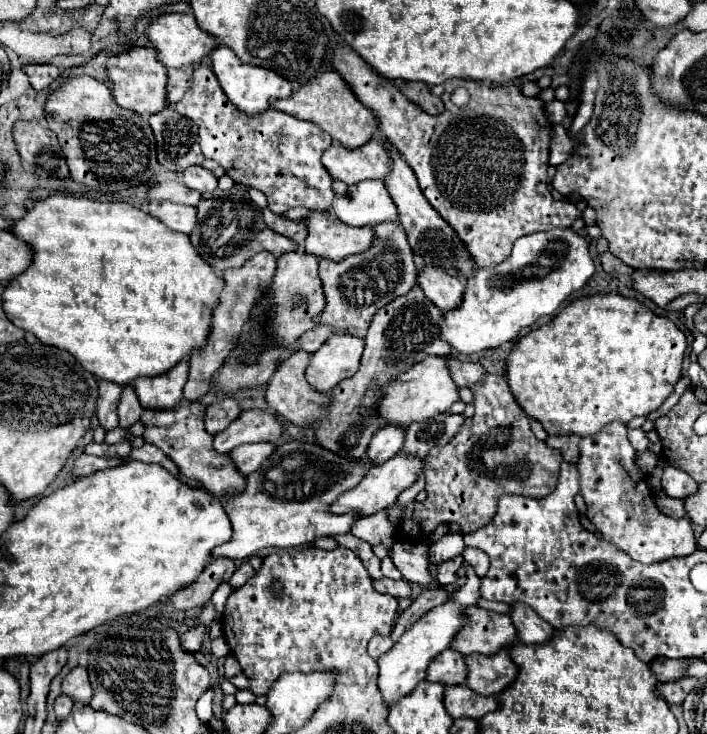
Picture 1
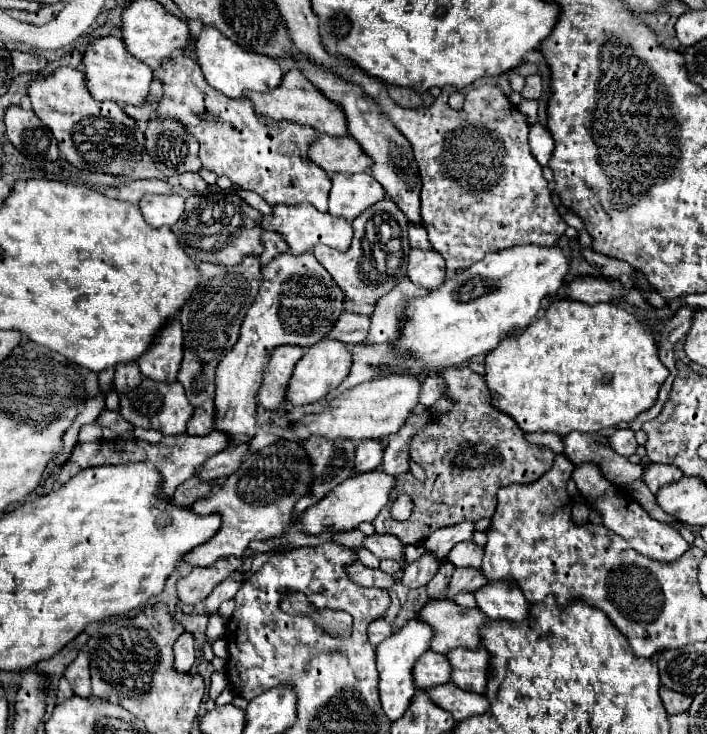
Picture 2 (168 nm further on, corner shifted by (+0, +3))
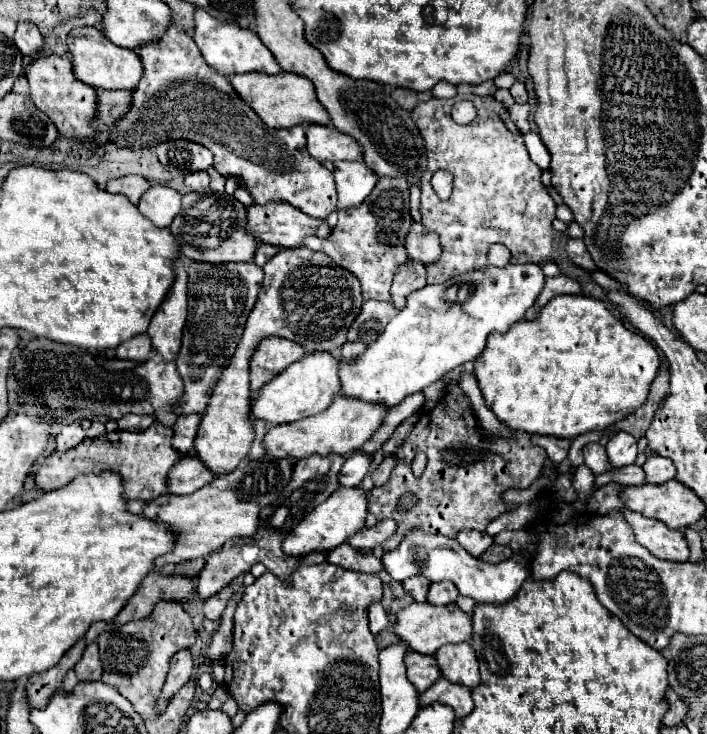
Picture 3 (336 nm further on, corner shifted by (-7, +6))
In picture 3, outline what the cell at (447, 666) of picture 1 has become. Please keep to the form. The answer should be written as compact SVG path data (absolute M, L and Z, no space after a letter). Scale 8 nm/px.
M414 650L406 654L406 668L408 668L408 680L416 686L418 692L424 692L428 686L432 686L440 678L436 658Z

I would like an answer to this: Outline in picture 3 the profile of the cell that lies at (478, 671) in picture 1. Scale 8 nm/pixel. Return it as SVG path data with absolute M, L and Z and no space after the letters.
M468 642L444 644L436 652L436 660L442 676L452 684L462 684L468 688L476 688L476 684L480 684L476 652L472 652L472 646Z

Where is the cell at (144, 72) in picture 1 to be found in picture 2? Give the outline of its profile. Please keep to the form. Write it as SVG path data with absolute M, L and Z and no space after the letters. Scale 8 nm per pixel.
M107 35L95 39L85 51L83 51L83 65L85 65L85 83L93 99L97 101L115 101L125 105L143 105L145 97L149 93L149 85L153 79L153 69L139 61L137 57L131 57L121 39Z

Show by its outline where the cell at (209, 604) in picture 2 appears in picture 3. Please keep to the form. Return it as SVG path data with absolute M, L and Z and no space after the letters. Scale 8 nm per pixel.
M228 586L228 588L224 588L224 592L218 592L216 596L212 596L212 600L206 600L204 602L204 616L210 620L220 620L232 594L234 594L234 590Z

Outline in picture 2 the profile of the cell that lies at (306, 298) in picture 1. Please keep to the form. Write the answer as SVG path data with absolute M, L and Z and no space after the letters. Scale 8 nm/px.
M281 253L261 269L261 275L263 283L259 287L259 295L245 315L239 341L221 359L215 371L213 429L229 435L229 445L249 443L255 435L257 385L261 385L261 375L265 361L269 361L269 351L285 343L299 347L311 347L319 343L327 337L343 313L343 291L311 253L297 257Z

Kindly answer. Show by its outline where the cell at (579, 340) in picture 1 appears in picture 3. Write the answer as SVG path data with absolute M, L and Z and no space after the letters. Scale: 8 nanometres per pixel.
M590 296L552 298L536 320L522 320L506 334L488 336L488 346L474 362L478 386L498 420L512 430L570 440L592 430L604 430L640 408L648 400L648 388L658 370L660 356L656 346L642 334L628 330L602 300Z

